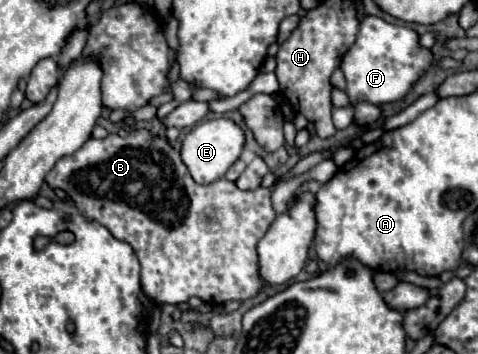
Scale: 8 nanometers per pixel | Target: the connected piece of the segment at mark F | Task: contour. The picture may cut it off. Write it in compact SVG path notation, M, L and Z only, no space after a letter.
M366 16L360 22L358 38L348 48L342 60L342 72L346 78L346 96L352 100L344 108L332 108L332 120L336 130L348 128L354 122L354 106L358 102L396 102L400 100L434 64L434 56L428 48L420 46L420 34L406 26L390 24L378 16Z

